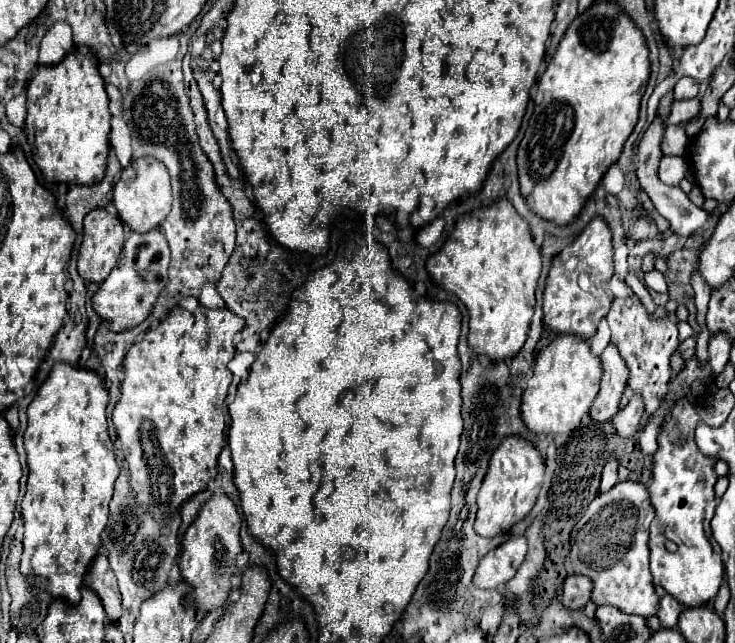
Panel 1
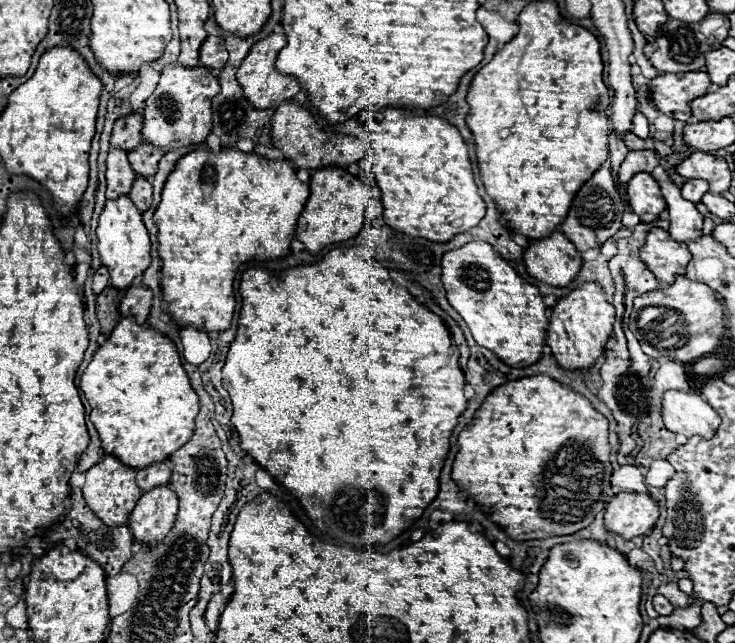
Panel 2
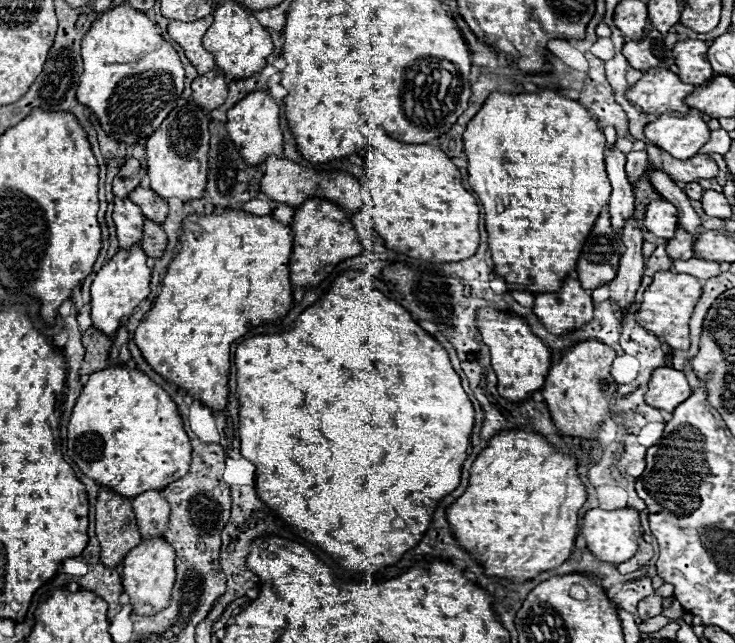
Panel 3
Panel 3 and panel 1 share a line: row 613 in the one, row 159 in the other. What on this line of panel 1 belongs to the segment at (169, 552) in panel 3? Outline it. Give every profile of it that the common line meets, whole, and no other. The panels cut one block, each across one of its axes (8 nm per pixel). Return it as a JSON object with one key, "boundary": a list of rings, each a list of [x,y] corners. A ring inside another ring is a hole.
{"boundary":[[[152,156],[136,158],[128,168],[122,170],[120,180],[114,184],[114,206],[120,220],[128,224],[132,230],[148,232],[150,228],[158,228],[162,220],[168,216],[172,206],[172,188],[170,188],[168,168]]]}

